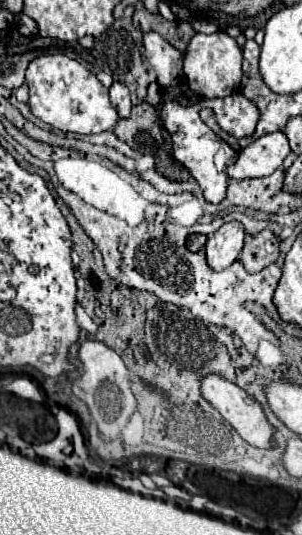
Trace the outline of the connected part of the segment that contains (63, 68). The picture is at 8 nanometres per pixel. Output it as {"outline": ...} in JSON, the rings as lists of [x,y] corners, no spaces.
{"outline":[[[43,55],[33,59],[27,67],[27,87],[31,113],[57,131],[91,135],[109,131],[119,121],[117,111],[109,103],[107,87],[103,87],[93,73],[67,55]]]}

